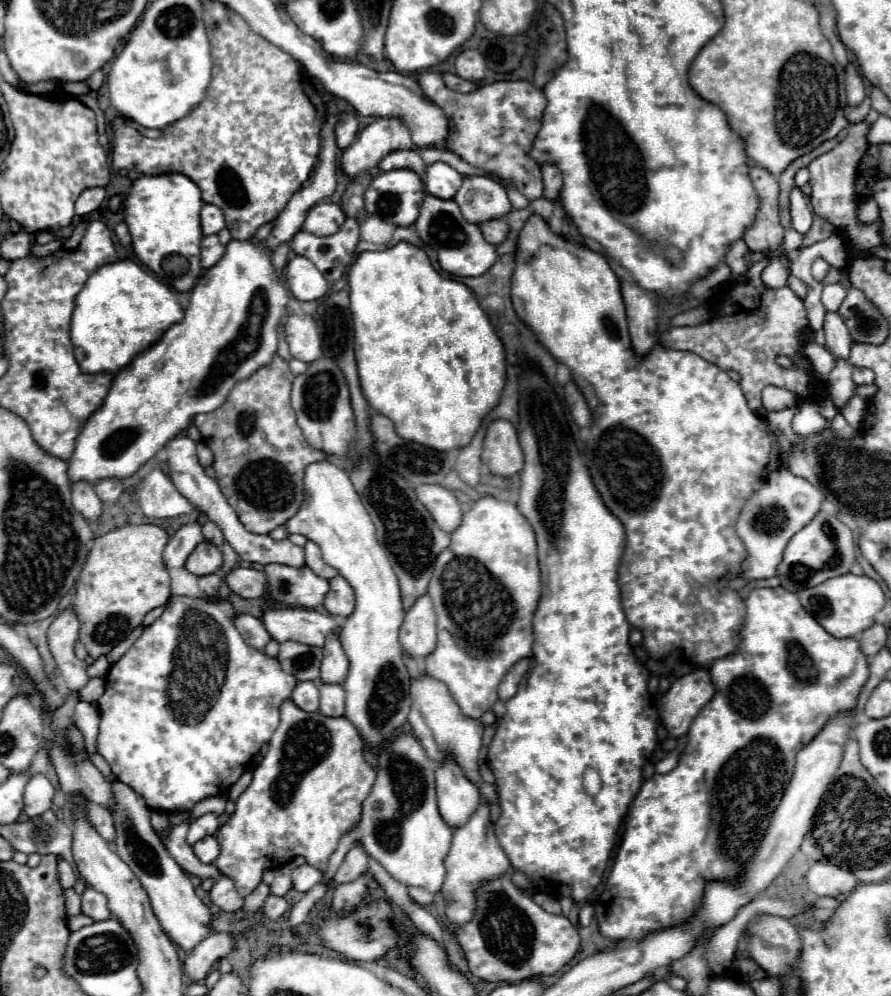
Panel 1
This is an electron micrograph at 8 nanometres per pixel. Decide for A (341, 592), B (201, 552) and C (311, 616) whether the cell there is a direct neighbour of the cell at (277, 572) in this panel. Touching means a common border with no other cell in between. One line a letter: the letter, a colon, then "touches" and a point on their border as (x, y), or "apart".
A: touches (328, 592)
B: apart
C: touches (299, 606)

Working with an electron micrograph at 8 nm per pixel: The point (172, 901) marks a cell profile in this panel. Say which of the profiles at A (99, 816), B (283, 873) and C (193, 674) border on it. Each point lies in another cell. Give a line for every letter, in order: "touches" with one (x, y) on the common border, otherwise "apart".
A: touches (112, 825)
B: apart
C: touches (135, 792)

